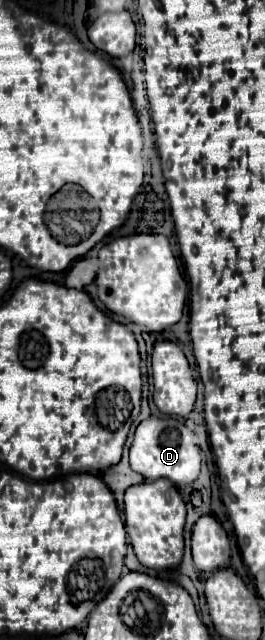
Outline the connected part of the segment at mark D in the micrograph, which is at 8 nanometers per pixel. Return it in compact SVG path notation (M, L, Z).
M147 418L143 420L137 430L133 444L129 448L131 468L145 476L145 480L159 480L169 478L175 486L191 484L199 476L201 466L201 450L195 442L195 434L177 418Z

